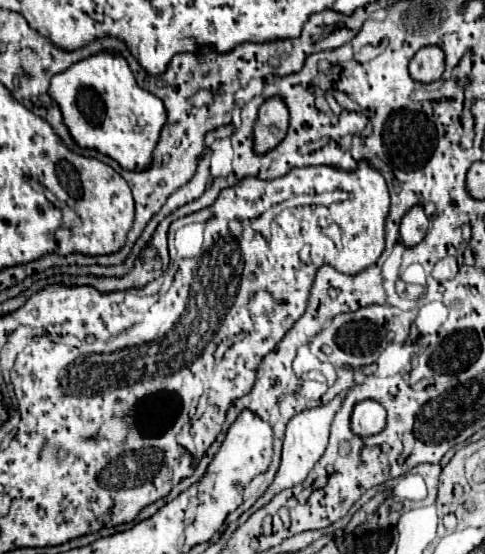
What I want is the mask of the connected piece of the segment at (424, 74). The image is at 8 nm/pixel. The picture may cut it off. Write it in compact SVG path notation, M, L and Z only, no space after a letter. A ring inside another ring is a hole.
M439 46L421 48L409 64L409 74L417 82L435 82L443 76L443 70L445 70L445 54Z

